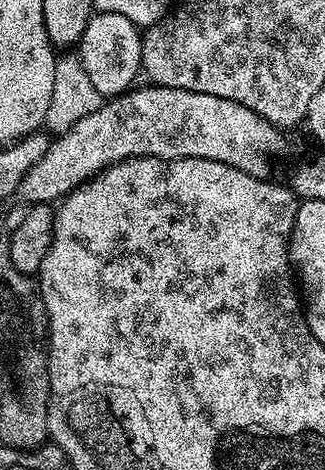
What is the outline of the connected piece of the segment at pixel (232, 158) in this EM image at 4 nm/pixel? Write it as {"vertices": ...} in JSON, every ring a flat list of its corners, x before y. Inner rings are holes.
{"vertices":[[138,85,129,91,123,91,121,95,107,98,100,105,100,109,96,109,96,113,88,113,88,117,80,117,80,121,72,125,72,129,61,132,51,142,44,157,40,157,40,161,36,161,32,169,28,169,28,173,18,186,17,198,22,198,23,204,26,205,31,203,54,205,106,167,125,159,140,157,220,161,257,179,267,178,271,174,270,158,280,154,286,147,287,132,283,128,275,127,273,123,236,101,228,101,224,97,212,97,212,93,196,93,188,89,172,89,157,85,145,86]]}

